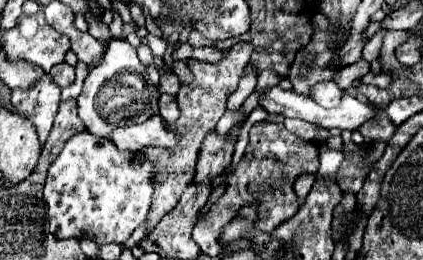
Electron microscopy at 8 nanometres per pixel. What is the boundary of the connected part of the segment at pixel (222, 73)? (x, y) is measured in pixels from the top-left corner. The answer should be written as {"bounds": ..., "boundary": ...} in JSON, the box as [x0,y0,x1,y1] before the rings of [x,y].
{"bounds":[143,41,253,233],"boundary":[[[239,41],[225,53],[223,61],[217,63],[217,65],[209,65],[209,63],[201,63],[201,61],[191,61],[189,63],[189,69],[193,71],[195,81],[191,85],[181,85],[181,91],[177,95],[177,105],[181,109],[181,117],[175,123],[171,123],[171,127],[183,135],[181,143],[173,149],[161,149],[161,147],[143,149],[143,155],[147,159],[151,159],[157,167],[153,203],[151,203],[151,211],[147,215],[147,221],[149,221],[147,233],[159,223],[159,219],[167,211],[171,211],[177,205],[183,189],[193,181],[197,155],[199,155],[199,149],[203,145],[203,137],[207,137],[207,133],[211,133],[215,129],[217,121],[225,113],[225,101],[237,89],[239,79],[243,75],[243,69],[249,63],[251,53],[253,53],[253,45]]]}

